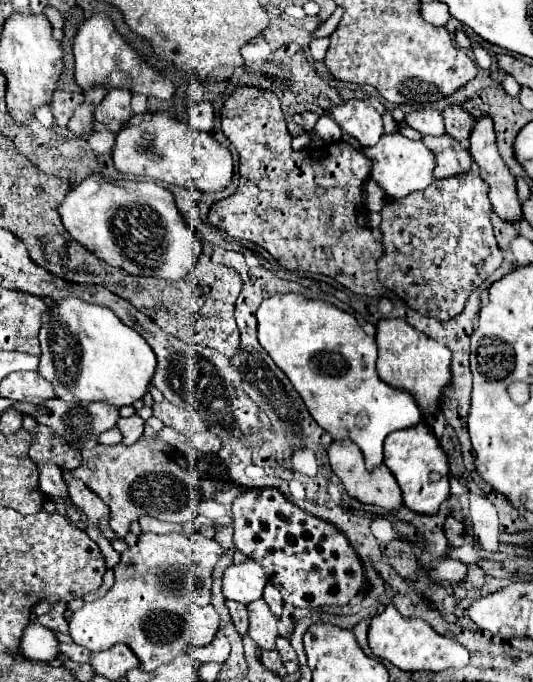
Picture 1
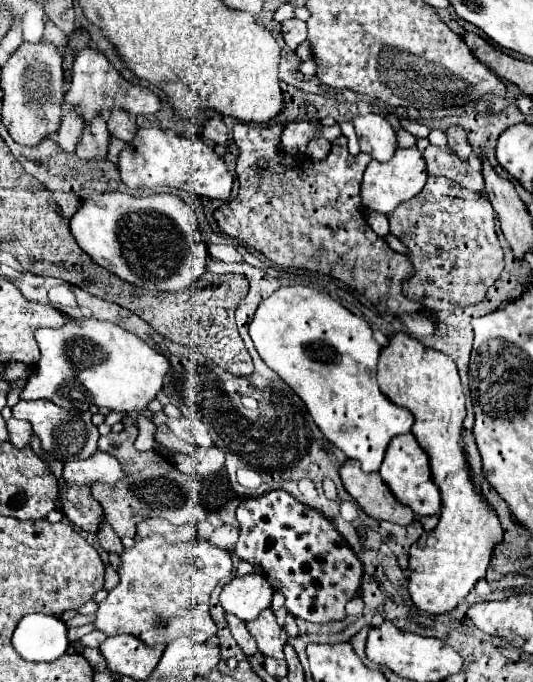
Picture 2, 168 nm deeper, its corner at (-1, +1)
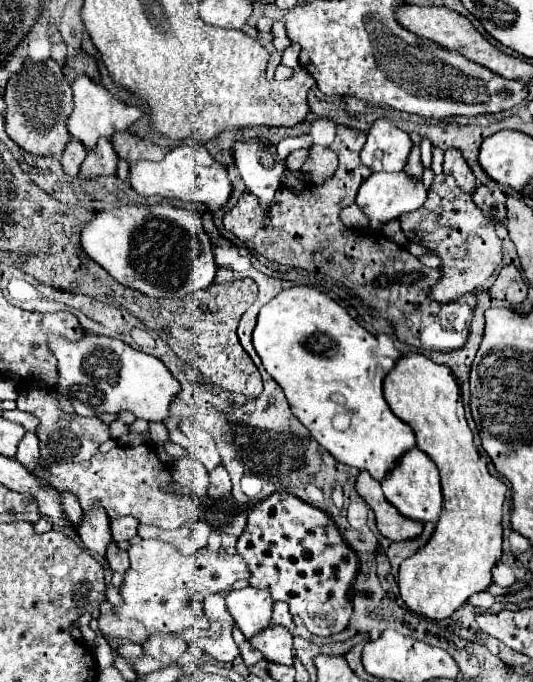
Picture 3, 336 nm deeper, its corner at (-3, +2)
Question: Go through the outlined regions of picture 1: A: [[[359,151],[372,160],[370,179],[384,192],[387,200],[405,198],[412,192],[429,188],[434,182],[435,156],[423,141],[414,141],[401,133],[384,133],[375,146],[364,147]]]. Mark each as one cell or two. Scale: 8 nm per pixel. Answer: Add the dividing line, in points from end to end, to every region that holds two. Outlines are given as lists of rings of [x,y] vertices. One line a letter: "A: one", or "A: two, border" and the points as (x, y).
A: one

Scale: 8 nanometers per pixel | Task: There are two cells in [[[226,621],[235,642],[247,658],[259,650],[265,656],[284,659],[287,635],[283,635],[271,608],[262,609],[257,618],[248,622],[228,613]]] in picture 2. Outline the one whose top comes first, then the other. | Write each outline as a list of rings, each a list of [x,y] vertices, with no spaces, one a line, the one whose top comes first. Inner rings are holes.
[[[271,608],[262,609],[257,618],[246,622],[247,630],[255,639],[258,650],[265,656],[284,659],[287,635],[277,624]]]
[[[232,613],[226,614],[226,621],[235,642],[241,647],[246,657],[249,658],[254,653],[257,653],[258,648],[255,639],[247,630],[246,621],[242,621],[242,619],[239,619],[239,617],[236,617]]]

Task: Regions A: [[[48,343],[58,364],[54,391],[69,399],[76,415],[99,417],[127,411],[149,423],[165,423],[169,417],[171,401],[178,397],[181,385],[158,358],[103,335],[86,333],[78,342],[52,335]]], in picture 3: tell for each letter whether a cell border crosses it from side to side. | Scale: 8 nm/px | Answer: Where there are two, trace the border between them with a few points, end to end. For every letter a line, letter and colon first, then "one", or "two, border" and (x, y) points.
A: one

